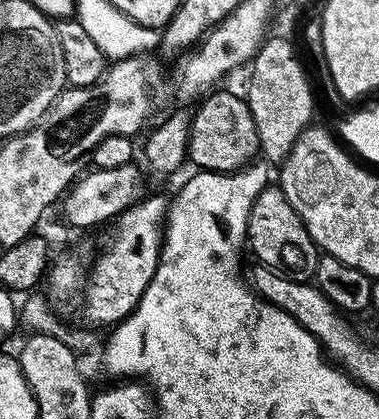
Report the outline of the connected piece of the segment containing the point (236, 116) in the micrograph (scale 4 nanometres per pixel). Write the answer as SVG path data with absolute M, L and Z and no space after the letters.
M214 90L196 106L192 125L189 133L188 160L193 161L196 168L205 171L229 174L232 171L240 171L248 166L259 154L258 130L255 129L255 121L251 116L250 107L246 98L241 98L229 91Z

